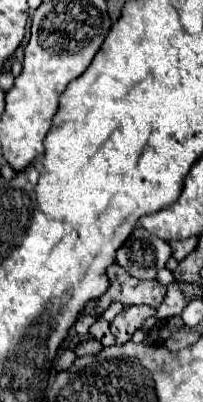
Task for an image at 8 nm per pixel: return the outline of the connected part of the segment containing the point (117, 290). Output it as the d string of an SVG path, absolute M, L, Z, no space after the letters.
M118 263L108 267L110 287L100 297L90 301L84 307L84 315L100 317L112 303L124 303L124 305L150 305L158 307L164 301L166 285L160 285L160 281L140 281L136 277L130 277Z

